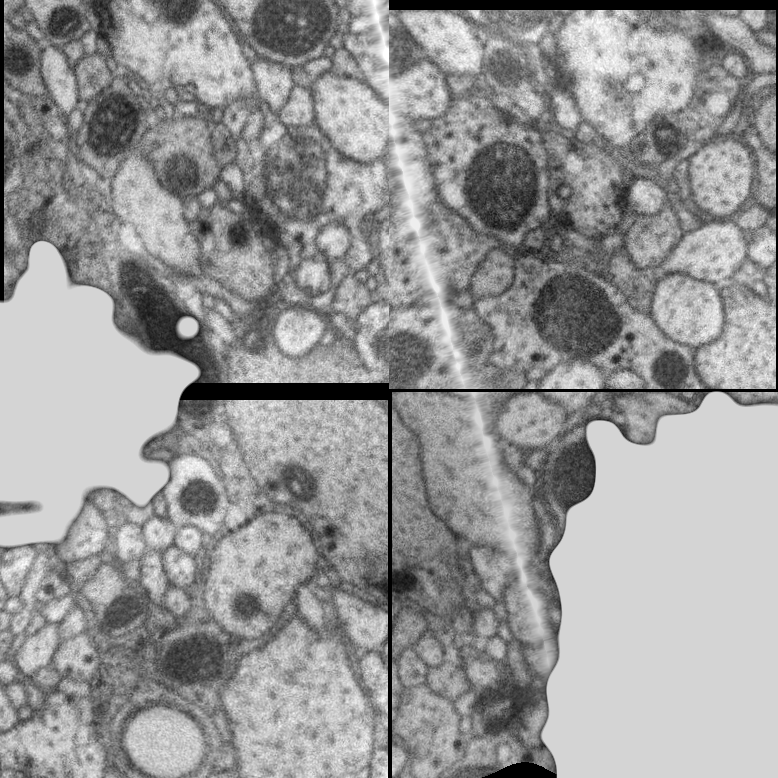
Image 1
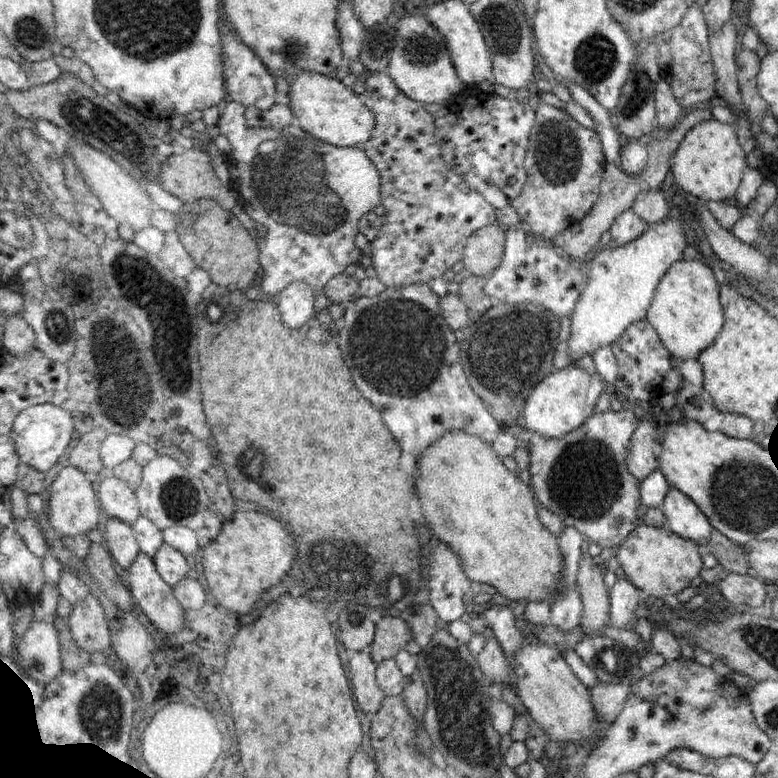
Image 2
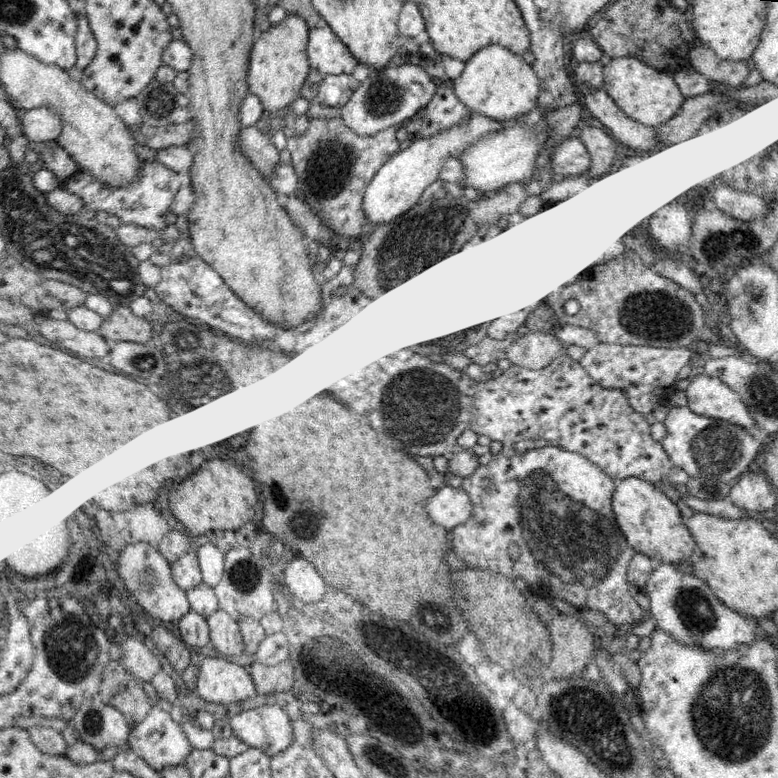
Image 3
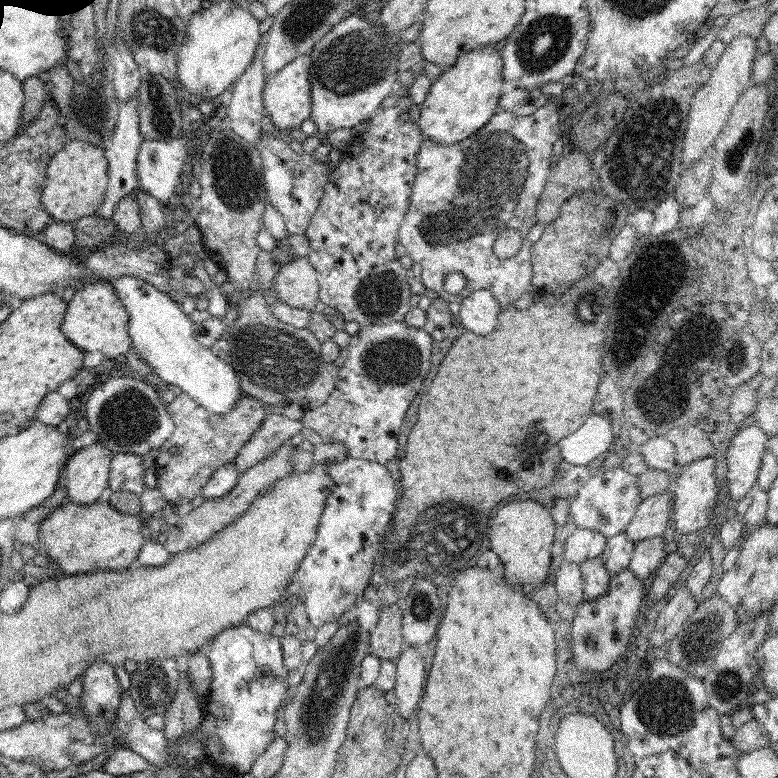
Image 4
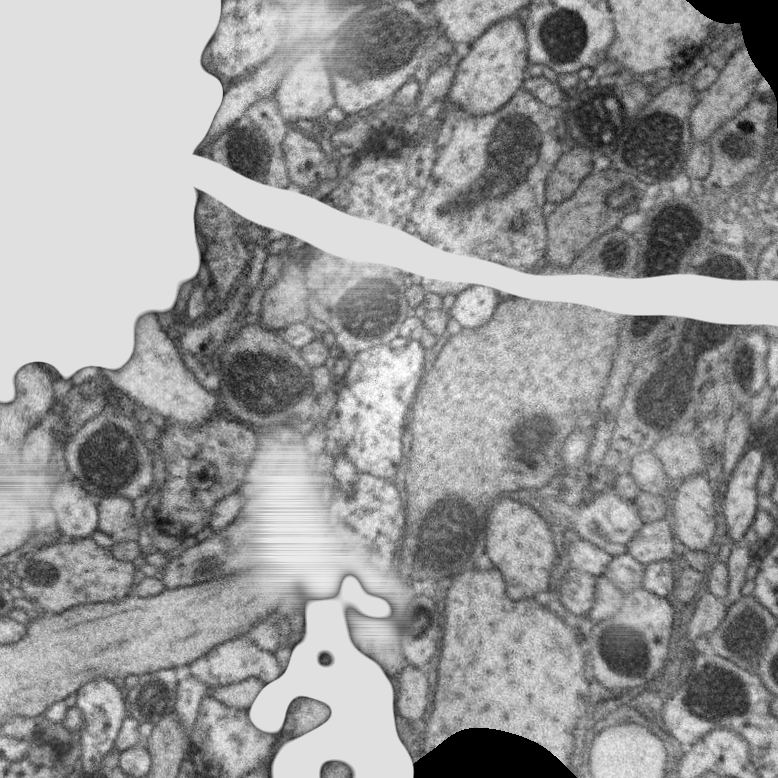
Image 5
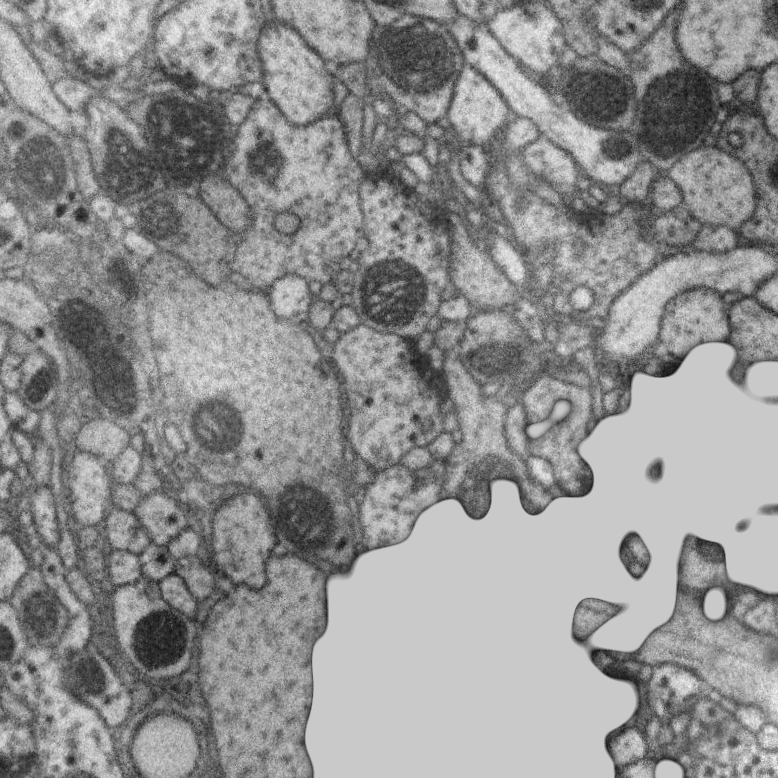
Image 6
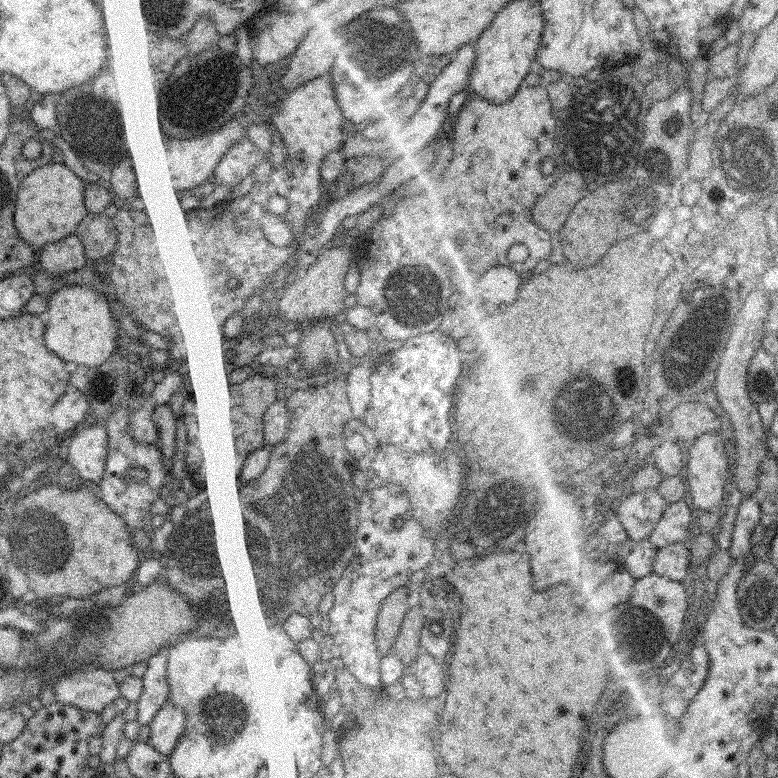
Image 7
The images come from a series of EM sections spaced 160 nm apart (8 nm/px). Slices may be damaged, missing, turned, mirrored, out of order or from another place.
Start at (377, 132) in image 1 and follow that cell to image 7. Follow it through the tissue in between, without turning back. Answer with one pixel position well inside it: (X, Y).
(505, 53)

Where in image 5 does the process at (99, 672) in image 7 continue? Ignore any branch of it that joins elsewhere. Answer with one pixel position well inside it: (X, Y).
(103, 706)

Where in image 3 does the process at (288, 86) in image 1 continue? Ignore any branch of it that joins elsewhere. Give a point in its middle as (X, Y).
(688, 609)

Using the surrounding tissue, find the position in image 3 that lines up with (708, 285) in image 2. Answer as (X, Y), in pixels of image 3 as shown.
(528, 66)

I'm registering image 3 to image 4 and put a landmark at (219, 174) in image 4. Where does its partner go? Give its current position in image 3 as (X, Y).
(661, 306)

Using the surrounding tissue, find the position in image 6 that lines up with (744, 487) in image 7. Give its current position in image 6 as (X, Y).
(49, 498)

